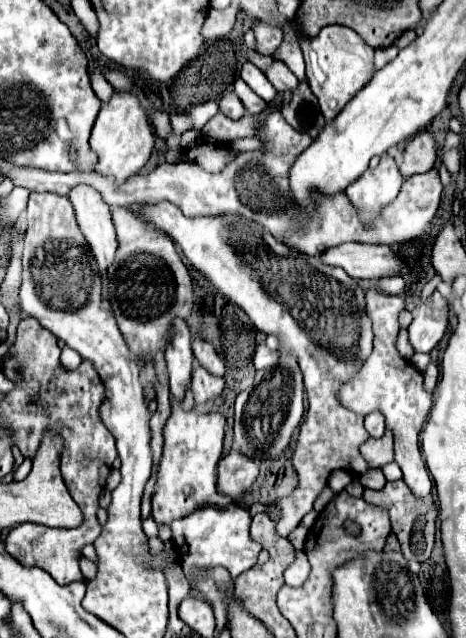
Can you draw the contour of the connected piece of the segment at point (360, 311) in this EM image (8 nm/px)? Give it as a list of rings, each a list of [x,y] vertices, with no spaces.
[[[166,201],[140,209],[140,215],[170,235],[194,269],[202,271],[222,295],[242,307],[258,331],[278,335],[282,349],[296,355],[300,363],[308,393],[308,413],[292,455],[300,483],[292,495],[274,503],[282,509],[276,529],[282,537],[288,537],[302,517],[312,511],[312,503],[326,487],[332,471],[346,469],[360,475],[370,469],[358,451],[360,443],[370,437],[364,429],[364,417],[342,407],[336,399],[338,387],[358,371],[358,363],[372,349],[372,327],[364,311],[364,291],[346,271],[326,267],[318,257],[288,249],[264,231],[262,225],[244,217],[186,217]]]

